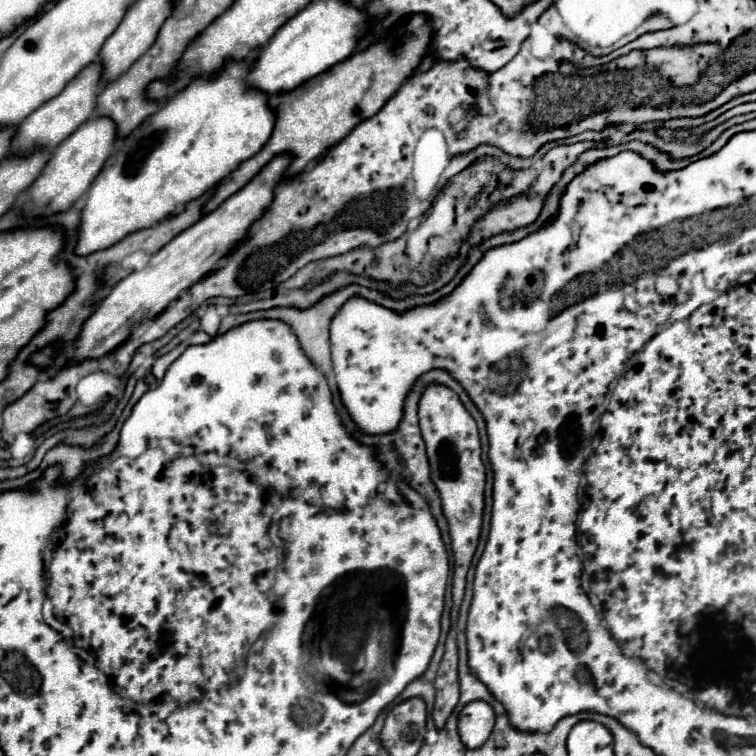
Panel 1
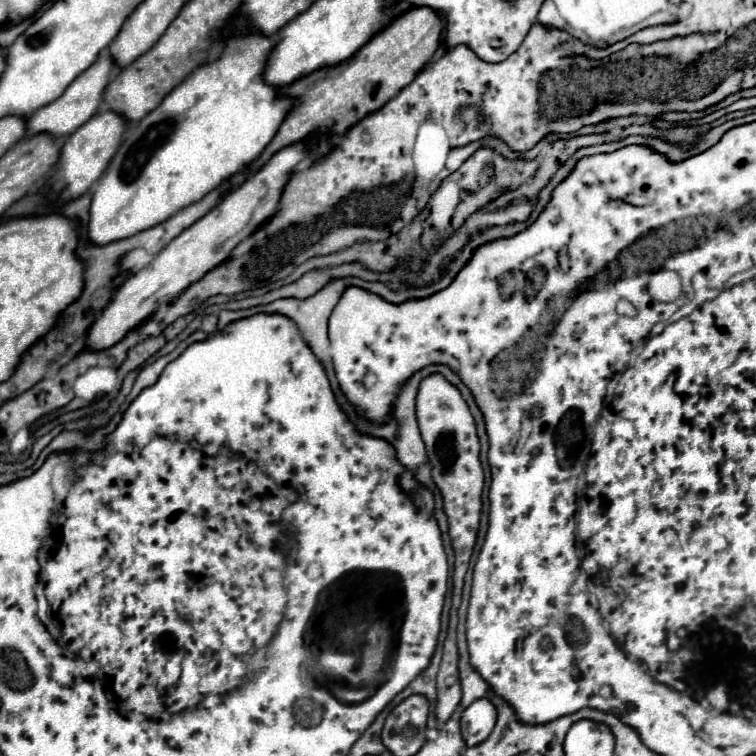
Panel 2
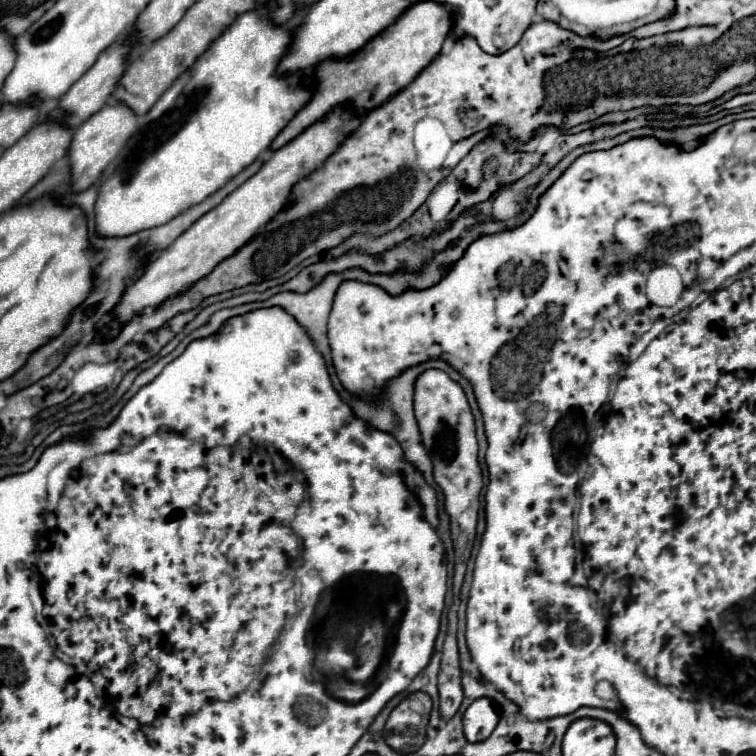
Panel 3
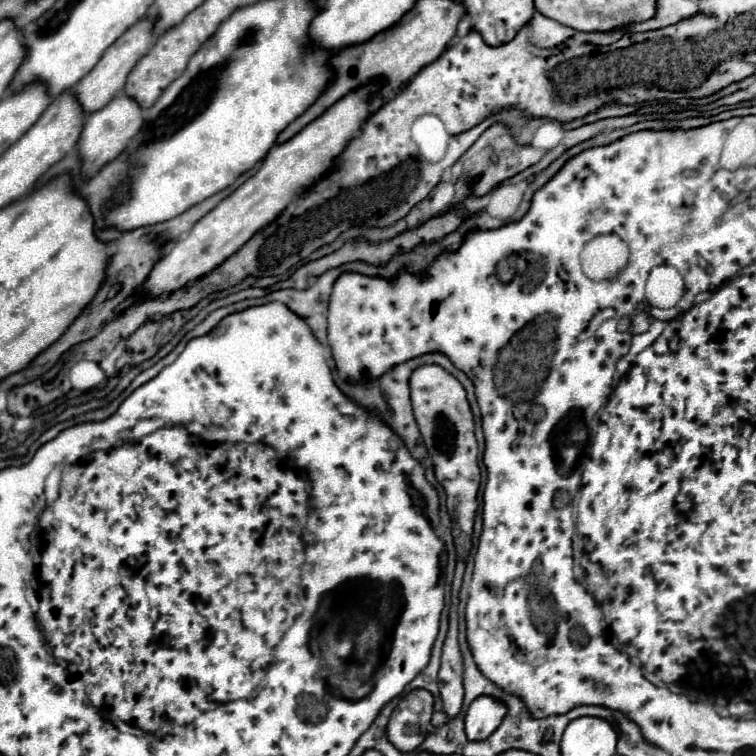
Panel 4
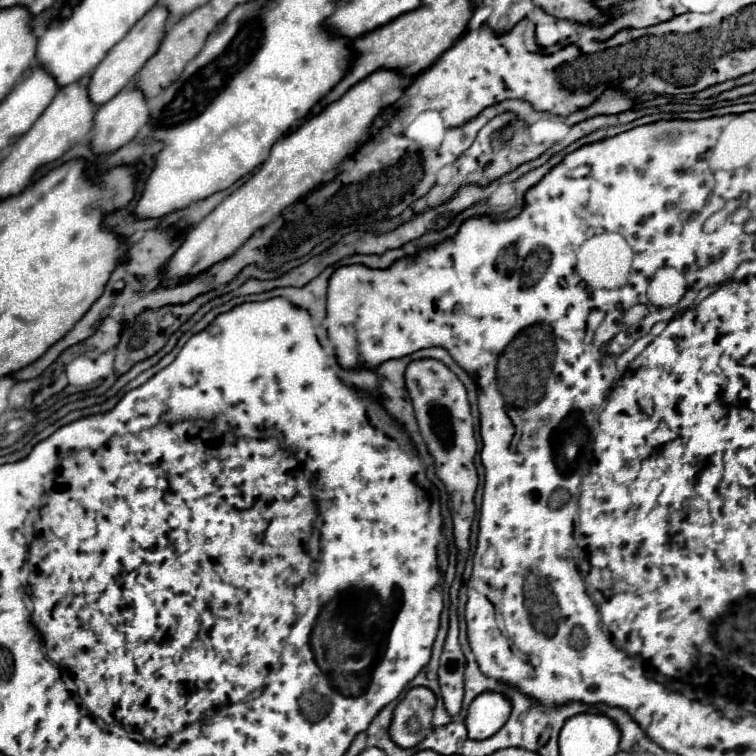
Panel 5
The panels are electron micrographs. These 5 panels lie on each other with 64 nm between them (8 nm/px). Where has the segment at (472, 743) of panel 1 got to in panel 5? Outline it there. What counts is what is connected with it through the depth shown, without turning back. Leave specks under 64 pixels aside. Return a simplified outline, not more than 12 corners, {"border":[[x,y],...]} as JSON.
{"border":[[484,692],[466,716],[468,738],[486,740],[508,720],[504,694]]}

